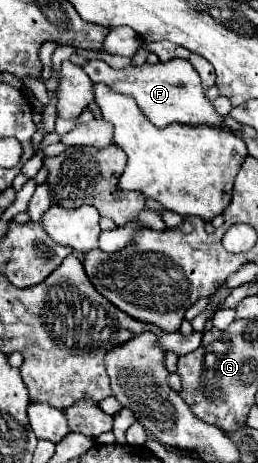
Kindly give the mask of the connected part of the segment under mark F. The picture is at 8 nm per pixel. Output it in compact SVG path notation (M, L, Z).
M170 59L166 63L144 63L140 67L126 67L126 69L112 69L106 61L88 61L84 67L86 75L92 79L92 83L104 83L112 87L118 93L130 95L136 99L142 113L148 117L148 121L156 127L166 127L170 123L188 123L188 125L218 125L222 123L222 117L214 111L212 103L206 101L204 89L200 85L198 73L192 69L192 65L184 59Z

